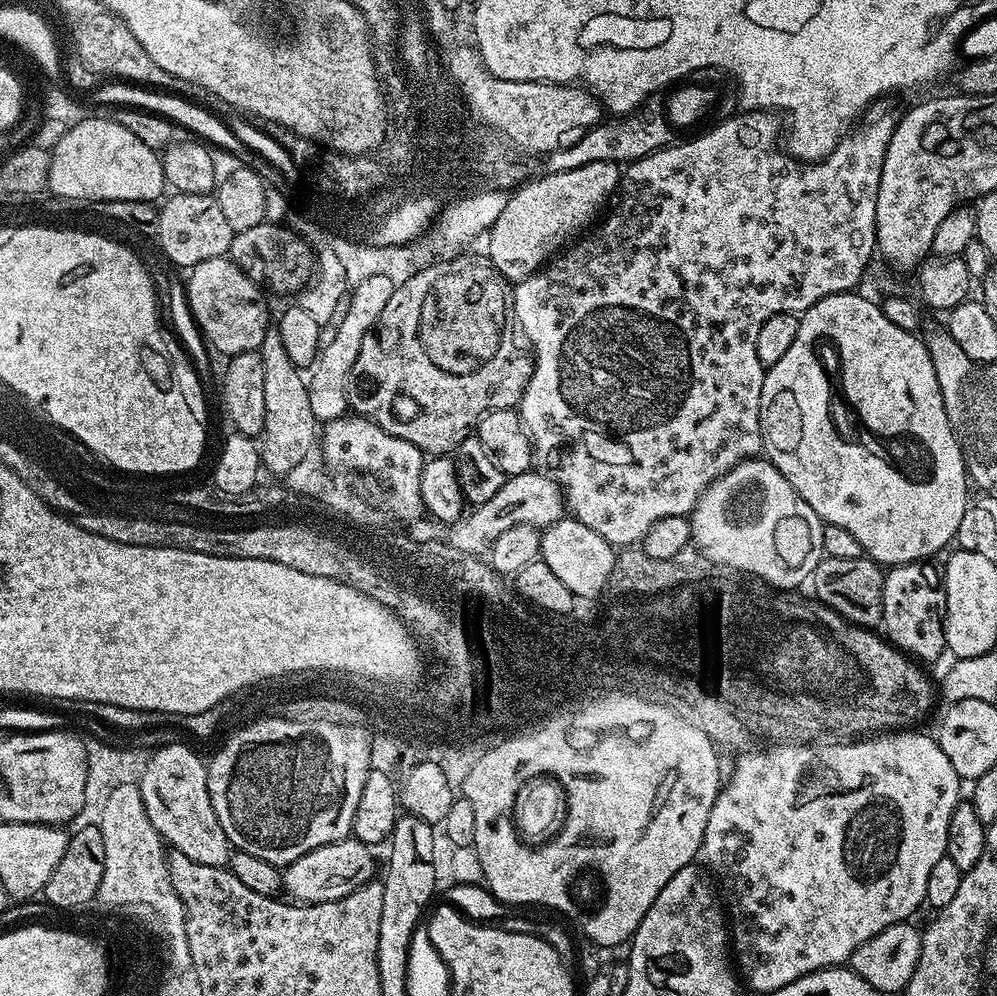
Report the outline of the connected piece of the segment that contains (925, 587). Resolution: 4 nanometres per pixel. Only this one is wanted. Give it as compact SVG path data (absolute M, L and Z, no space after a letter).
M932 562L898 564L889 567L884 578L882 606L884 607L882 632L889 644L893 644L901 652L920 662L936 660L940 655L945 655L946 594L939 567L935 568Z

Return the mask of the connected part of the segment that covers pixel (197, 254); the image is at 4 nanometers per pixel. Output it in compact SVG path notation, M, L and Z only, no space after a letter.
M176 192L169 195L159 205L154 232L165 258L183 270L190 270L198 262L206 262L210 258L228 256L232 251L232 227L230 222L226 222L212 194Z

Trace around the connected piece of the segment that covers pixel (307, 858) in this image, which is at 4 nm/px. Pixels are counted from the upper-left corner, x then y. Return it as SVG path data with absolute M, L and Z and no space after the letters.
M355 838L336 840L333 844L318 846L283 869L283 891L289 892L293 901L301 904L321 904L346 898L354 890L377 875L372 861L373 849Z

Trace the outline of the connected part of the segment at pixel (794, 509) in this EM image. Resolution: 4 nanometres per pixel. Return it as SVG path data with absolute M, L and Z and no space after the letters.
M753 458L736 464L724 476L719 476L706 491L690 513L693 545L700 547L699 555L705 561L733 568L735 572L748 573L752 577L781 590L796 590L809 579L812 571L824 559L822 530L824 521L819 514L797 496L796 491L782 473L767 458Z

